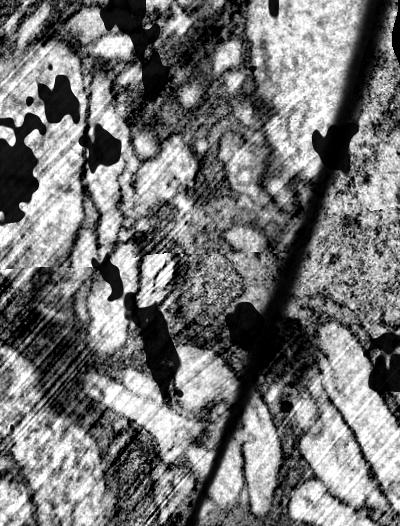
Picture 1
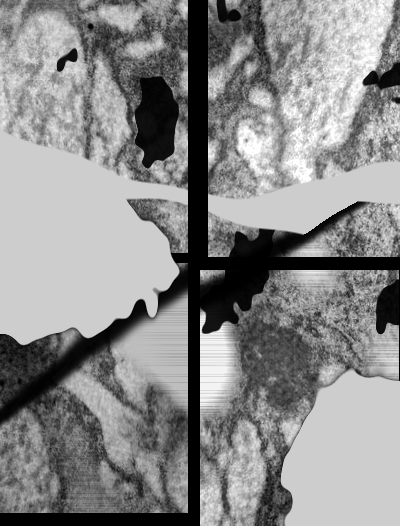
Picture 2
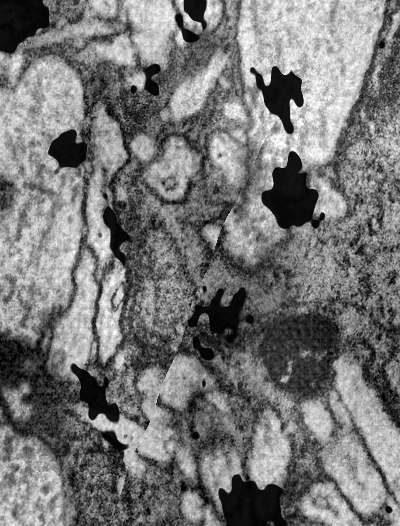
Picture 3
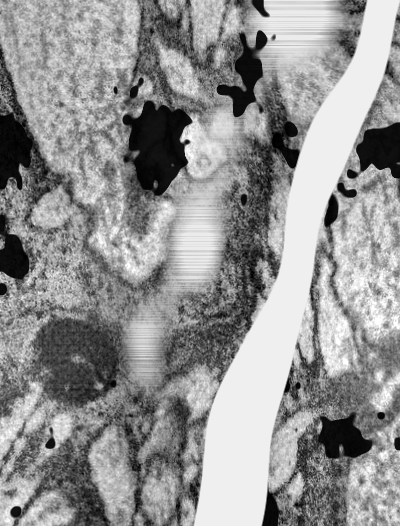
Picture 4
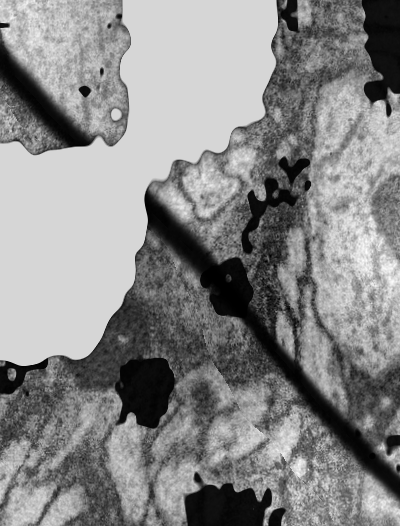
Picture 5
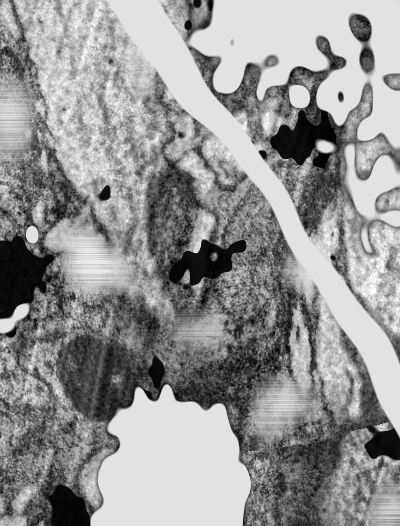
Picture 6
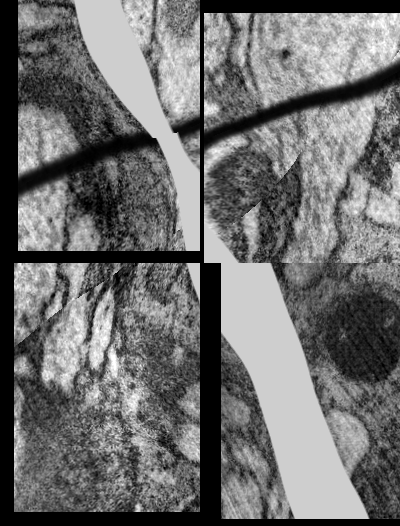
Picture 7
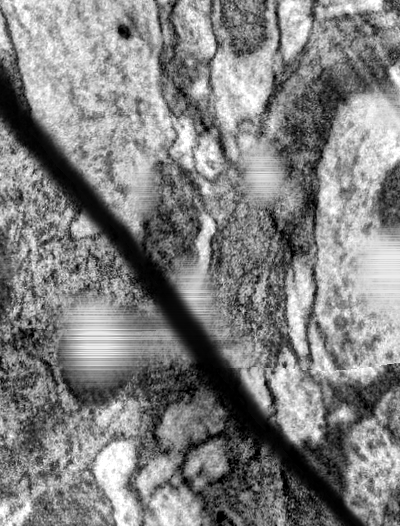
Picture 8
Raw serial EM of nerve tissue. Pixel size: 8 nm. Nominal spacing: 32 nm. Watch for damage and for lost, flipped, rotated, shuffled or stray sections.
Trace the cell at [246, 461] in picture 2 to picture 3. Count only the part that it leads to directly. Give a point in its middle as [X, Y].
[269, 465]

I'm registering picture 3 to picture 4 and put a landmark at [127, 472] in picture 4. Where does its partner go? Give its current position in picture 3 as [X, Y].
[260, 465]

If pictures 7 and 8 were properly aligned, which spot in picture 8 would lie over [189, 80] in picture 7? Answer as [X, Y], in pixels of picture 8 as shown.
[235, 86]

